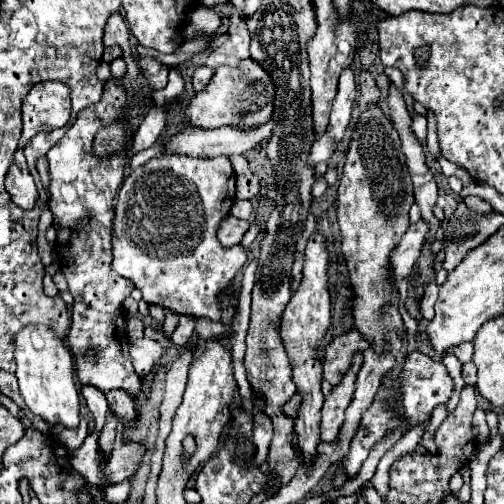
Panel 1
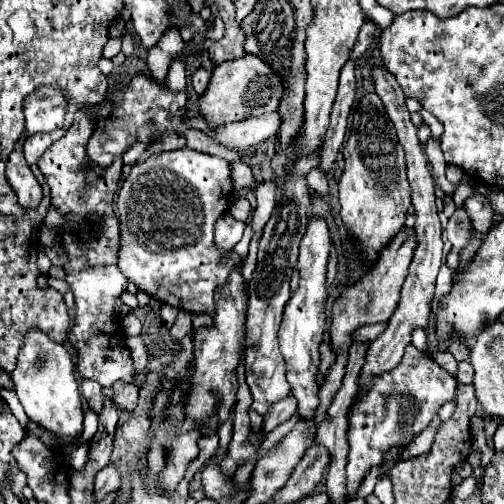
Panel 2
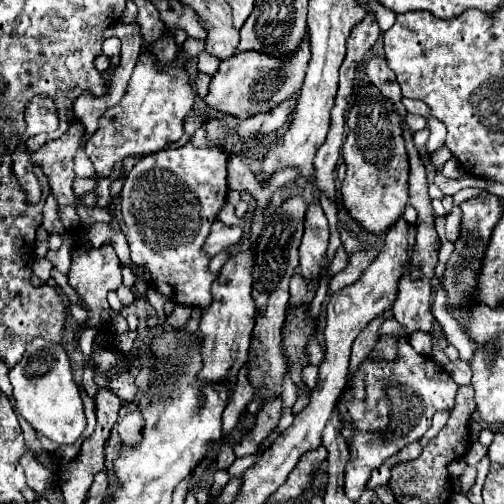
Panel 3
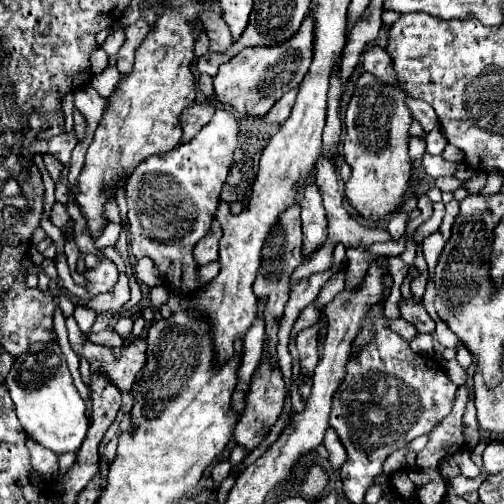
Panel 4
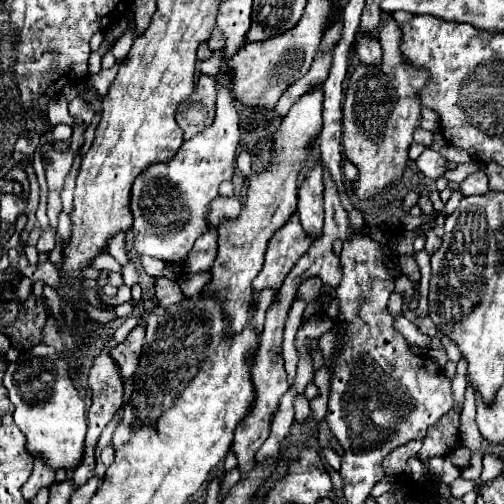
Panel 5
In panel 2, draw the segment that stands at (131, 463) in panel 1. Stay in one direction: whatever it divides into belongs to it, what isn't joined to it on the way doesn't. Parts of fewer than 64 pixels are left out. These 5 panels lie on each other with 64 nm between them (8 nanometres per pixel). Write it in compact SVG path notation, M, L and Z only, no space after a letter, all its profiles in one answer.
M110 464L110 466L102 468L102 470L96 474L96 480L94 480L94 500L96 500L96 502L104 500L106 494L118 490L118 486L120 486L120 478L118 478L114 466Z

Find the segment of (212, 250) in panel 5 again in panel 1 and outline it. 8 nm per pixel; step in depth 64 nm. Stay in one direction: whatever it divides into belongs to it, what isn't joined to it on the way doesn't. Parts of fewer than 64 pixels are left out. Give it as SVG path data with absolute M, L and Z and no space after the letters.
M226 216L218 228L218 240L222 246L230 248L230 246L236 246L240 244L244 232L248 230L248 222L246 220L238 220L234 216Z

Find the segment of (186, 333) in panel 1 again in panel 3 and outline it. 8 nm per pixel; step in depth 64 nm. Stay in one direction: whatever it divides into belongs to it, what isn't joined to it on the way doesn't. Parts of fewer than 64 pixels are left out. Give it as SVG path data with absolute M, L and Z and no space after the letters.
M176 304L176 306L174 306L174 312L172 312L172 314L168 314L168 316L166 316L166 320L172 320L172 324L174 324L174 326L182 326L182 324L186 324L186 322L188 322L190 312L192 312L192 308L190 308L190 306Z

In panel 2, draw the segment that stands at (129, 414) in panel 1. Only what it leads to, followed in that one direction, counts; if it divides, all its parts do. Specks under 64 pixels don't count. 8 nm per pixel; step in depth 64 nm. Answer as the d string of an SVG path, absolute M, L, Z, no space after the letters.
M118 382L114 386L102 388L102 394L110 400L114 400L124 410L134 410L138 404L138 386L136 384L124 384Z

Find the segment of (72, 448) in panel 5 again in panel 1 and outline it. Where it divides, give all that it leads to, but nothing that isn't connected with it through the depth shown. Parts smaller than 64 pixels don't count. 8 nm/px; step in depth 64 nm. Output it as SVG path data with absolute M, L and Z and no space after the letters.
M32 324L22 328L16 334L16 378L18 388L24 398L26 408L40 416L44 422L52 426L64 428L78 428L80 424L80 394L74 382L74 368L72 368L72 354L62 340L58 340L50 328L42 324Z

